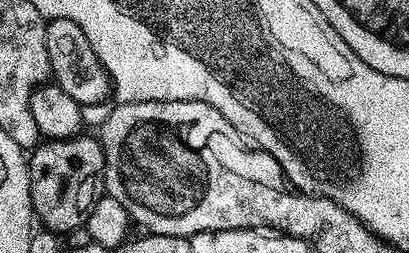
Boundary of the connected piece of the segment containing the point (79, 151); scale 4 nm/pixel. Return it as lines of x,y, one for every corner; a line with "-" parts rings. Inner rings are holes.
86,133
79,134
72,139
46,141
33,148
28,159
28,166
30,168
30,200
34,206
37,222
45,230
55,233
65,233
83,226
86,218
90,215
91,209
94,208
96,202
94,186
97,183
99,186
104,175
105,165
101,142
97,138
89,139

